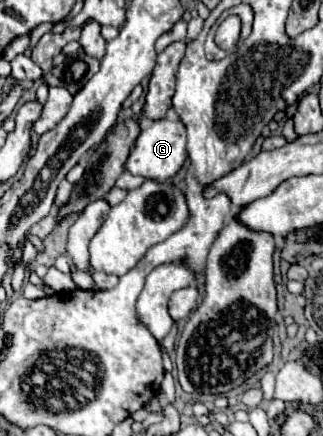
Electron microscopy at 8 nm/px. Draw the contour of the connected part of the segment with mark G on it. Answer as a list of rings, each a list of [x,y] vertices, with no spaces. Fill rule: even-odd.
[[[159,119],[159,121],[145,121],[141,125],[141,133],[125,161],[125,171],[141,175],[145,179],[153,179],[159,183],[165,183],[171,179],[185,163],[187,159],[187,149],[185,149],[185,127],[181,121],[169,121],[169,119]]]

